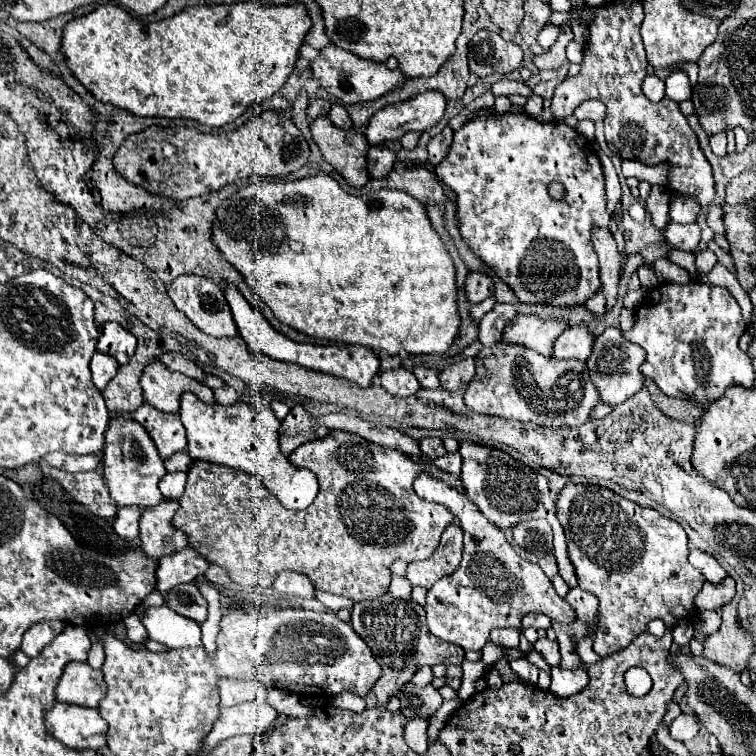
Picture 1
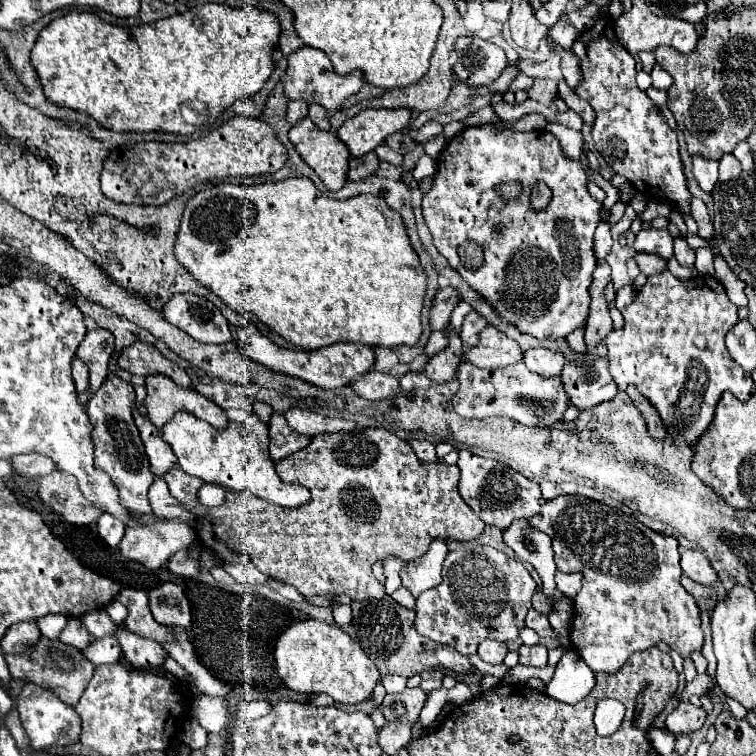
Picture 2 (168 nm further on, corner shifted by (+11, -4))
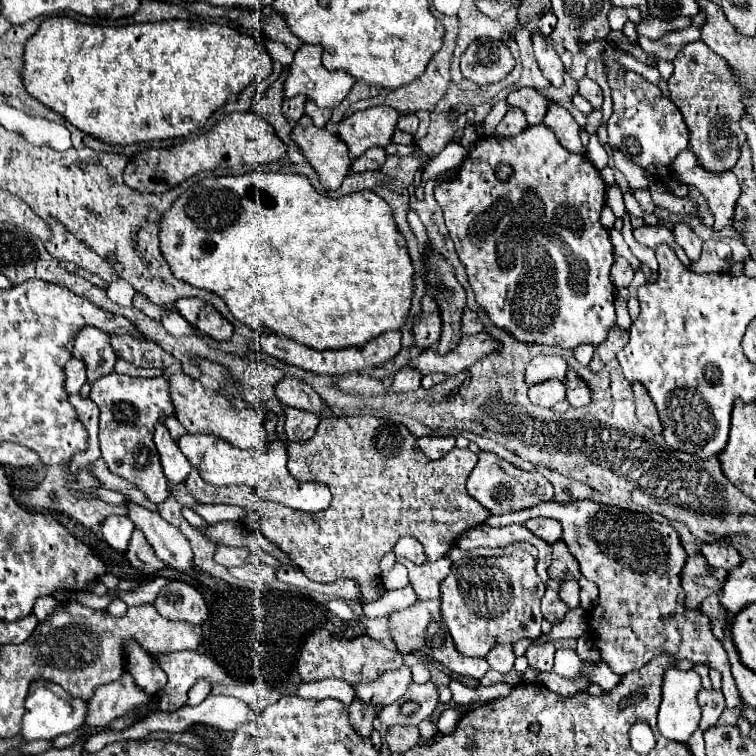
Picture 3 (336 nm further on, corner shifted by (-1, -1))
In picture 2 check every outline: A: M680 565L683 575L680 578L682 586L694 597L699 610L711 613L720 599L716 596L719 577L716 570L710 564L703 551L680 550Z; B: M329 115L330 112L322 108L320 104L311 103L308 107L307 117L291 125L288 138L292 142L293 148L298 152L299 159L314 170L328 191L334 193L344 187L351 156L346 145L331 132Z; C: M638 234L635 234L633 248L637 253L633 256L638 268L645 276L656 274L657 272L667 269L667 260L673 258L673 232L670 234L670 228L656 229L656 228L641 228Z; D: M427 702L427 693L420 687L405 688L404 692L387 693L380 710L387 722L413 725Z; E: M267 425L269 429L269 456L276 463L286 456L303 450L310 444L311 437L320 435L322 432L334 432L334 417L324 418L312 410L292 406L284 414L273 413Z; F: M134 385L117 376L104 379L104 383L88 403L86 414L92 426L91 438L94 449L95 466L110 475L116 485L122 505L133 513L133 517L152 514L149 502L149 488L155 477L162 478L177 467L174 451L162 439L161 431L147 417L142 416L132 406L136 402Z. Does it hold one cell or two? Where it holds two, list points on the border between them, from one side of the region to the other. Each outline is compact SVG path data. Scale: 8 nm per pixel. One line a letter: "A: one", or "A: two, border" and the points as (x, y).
A: two, border (683, 575), (687, 575), (702, 584), (714, 584), (717, 586)
B: two, border (306, 117), (319, 129), (330, 131)
C: two, border (637, 253), (653, 253), (666, 261)
D: one
E: two, border (283, 414), (285, 420), (293, 429), (310, 437)
F: two, border (133, 411), (134, 423), (147, 456), (149, 469), (155, 476)

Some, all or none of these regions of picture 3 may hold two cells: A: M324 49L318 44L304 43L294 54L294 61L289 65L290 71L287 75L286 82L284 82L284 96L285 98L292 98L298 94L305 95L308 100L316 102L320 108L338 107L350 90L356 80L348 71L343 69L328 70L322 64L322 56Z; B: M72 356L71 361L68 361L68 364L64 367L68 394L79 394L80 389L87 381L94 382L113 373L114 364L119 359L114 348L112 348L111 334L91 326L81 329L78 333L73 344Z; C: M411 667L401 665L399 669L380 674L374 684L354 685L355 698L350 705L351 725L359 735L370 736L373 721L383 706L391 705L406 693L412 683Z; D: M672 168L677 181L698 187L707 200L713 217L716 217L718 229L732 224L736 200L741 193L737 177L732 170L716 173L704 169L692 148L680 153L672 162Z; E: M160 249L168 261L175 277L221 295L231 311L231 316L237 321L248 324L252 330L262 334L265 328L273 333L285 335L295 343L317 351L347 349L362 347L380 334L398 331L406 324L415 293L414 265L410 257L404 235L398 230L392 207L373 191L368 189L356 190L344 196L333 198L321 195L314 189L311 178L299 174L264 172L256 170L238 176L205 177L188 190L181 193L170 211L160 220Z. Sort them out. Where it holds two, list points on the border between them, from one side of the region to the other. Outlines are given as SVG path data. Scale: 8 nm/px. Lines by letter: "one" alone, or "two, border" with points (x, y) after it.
A: one
B: two, border (73, 358), (77, 357), (83, 362), (87, 380)
C: two, border (355, 698), (357, 697), (366, 703), (383, 705)
D: one
E: one

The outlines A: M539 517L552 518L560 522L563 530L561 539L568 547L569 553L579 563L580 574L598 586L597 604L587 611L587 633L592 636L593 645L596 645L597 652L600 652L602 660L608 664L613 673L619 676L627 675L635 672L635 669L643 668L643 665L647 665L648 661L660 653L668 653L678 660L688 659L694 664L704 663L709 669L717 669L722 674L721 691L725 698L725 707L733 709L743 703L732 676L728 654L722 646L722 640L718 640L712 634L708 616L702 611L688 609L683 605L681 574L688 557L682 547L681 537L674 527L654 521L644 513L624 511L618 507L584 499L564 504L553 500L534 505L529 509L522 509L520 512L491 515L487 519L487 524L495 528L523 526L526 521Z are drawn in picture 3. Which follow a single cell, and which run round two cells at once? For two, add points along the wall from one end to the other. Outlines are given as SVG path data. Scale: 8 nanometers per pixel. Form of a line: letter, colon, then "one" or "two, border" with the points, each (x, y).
A: one

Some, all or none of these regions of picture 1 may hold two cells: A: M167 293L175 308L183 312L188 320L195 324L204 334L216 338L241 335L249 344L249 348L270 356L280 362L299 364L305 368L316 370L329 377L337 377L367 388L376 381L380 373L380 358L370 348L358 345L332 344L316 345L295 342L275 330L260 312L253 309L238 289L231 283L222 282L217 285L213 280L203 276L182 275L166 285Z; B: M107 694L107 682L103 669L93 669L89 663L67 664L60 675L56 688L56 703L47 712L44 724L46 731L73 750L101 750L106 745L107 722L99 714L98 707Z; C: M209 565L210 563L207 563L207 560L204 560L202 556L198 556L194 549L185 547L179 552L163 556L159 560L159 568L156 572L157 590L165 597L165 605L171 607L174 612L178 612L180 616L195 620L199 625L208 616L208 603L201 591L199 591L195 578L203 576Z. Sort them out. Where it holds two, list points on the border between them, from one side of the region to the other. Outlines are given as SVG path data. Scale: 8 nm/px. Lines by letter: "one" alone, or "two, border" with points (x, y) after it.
A: two, border (220, 285), (232, 313), (238, 334)
B: two, border (56, 701), (85, 705), (97, 709)
C: two, border (194, 582), (179, 583), (165, 596)

